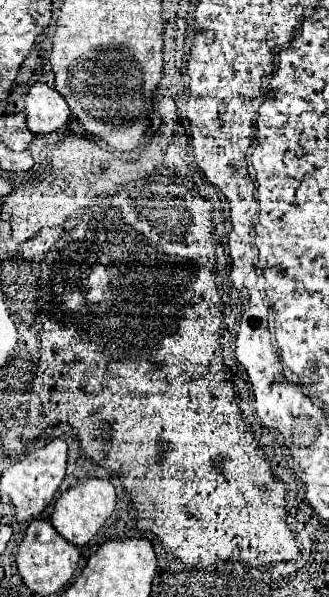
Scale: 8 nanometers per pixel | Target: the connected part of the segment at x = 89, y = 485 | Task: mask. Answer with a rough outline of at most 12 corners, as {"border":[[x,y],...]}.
{"border":[[88,478],[60,494],[50,522],[84,546],[116,506],[108,480]]}

